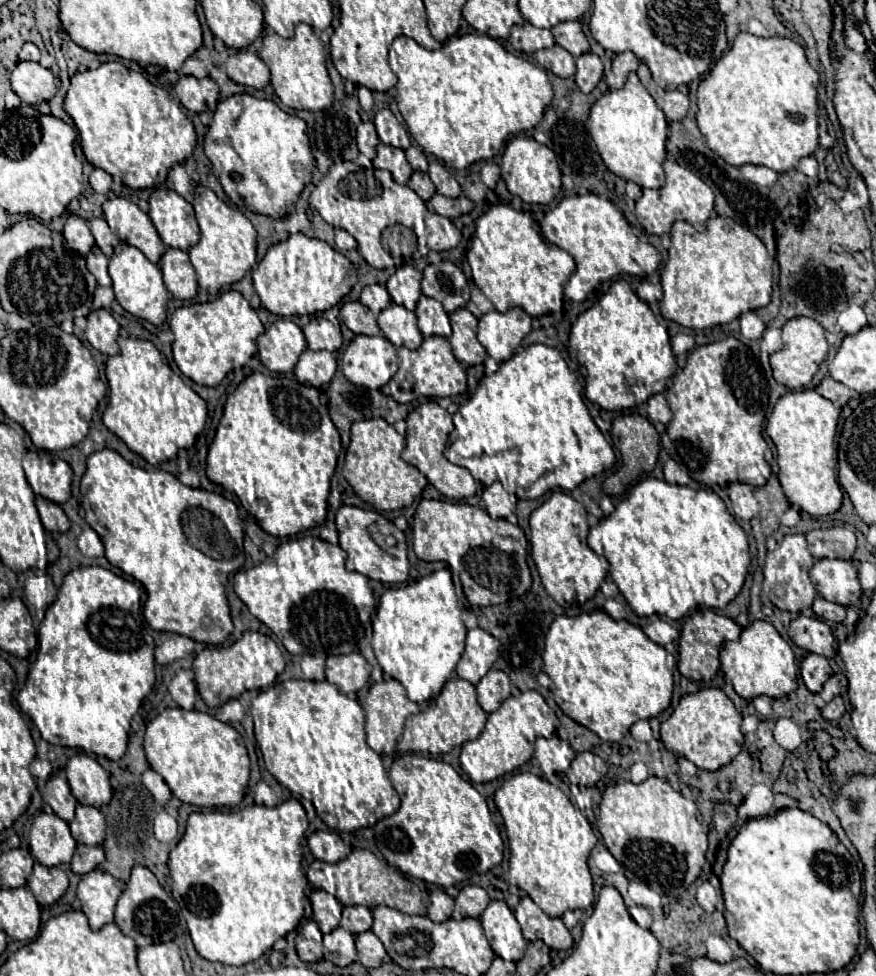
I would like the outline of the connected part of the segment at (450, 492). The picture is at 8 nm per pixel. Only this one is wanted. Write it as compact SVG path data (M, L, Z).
M429 400L423 402L421 406L417 406L413 412L409 412L409 416L405 418L407 422L407 446L403 450L403 460L411 466L415 466L419 472L423 472L429 480L429 484L433 484L441 494L445 494L451 500L465 500L469 496L475 494L475 480L471 476L471 472L467 468L461 468L457 464L451 464L445 456L443 450L447 446L449 434L453 430L453 422L451 422L451 414L441 408L437 402Z

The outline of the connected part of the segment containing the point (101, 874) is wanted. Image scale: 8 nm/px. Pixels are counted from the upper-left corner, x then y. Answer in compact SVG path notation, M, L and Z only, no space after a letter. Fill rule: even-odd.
M95 868L85 874L77 886L77 898L83 904L83 912L89 918L91 930L99 930L103 924L113 922L117 898L123 892L123 884L109 872Z

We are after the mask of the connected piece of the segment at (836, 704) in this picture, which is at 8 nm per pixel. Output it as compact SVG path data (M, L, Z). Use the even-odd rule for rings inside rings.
M841 696L833 698L833 700L821 710L821 714L823 714L825 720L839 720L839 718L843 716L843 712L845 712L845 704L843 704L843 698L841 698Z

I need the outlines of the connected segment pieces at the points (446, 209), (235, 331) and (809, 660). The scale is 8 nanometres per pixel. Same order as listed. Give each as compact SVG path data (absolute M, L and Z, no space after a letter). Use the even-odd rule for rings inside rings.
M435 194L429 202L427 202L429 210L447 216L447 218L457 218L461 214L467 214L473 208L473 202L467 196L459 196L459 198L447 198L441 194Z
M235 290L223 292L213 302L181 306L173 312L168 323L175 334L172 344L175 364L187 378L203 386L217 386L234 369L243 369L257 352L257 336L265 332L257 312Z
M809 654L803 662L801 662L801 678L805 682L805 686L811 692L819 692L823 688L823 684L829 680L829 676L833 674L829 660L825 656L819 654Z

